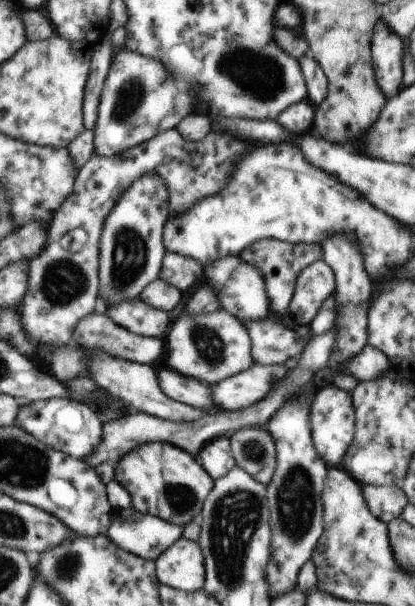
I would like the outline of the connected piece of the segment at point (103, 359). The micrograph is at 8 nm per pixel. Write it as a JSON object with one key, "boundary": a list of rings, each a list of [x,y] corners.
{"boundary":[[[93,351],[88,357],[88,367],[91,367],[90,377],[98,387],[105,387],[113,397],[119,397],[125,401],[128,413],[145,412],[161,419],[171,419],[174,422],[192,422],[202,418],[207,412],[195,409],[187,404],[177,403],[174,399],[167,397],[163,390],[157,385],[157,375],[147,364],[130,362],[121,358],[113,357],[105,352]]]}

